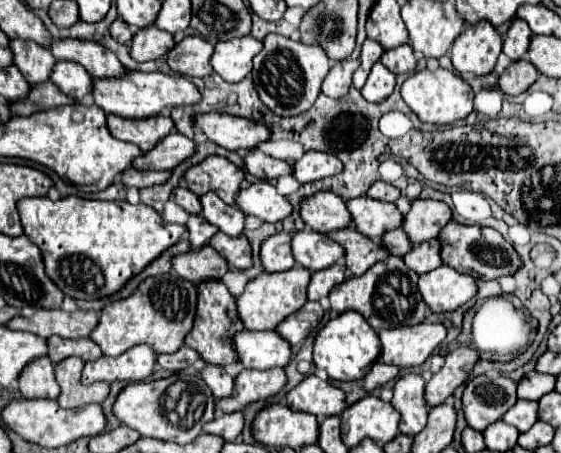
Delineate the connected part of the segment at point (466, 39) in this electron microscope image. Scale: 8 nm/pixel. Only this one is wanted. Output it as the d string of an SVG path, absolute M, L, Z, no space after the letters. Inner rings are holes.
M480 21L466 27L452 45L452 65L458 73L488 75L494 71L502 53L502 37L488 23Z

